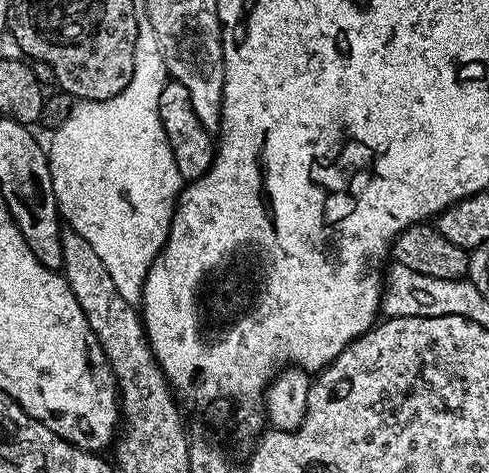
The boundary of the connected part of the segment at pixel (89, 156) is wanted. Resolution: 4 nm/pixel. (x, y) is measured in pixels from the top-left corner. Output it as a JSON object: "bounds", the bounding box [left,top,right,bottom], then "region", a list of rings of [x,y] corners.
{"bounds":[48,17,184,305],"region":[[[142,17],[138,20],[138,36],[136,37],[136,57],[132,69],[132,81],[116,97],[92,101],[83,99],[75,102],[74,107],[68,114],[68,119],[62,125],[52,131],[50,143],[48,142],[48,187],[52,192],[52,198],[58,205],[61,218],[68,222],[69,230],[80,233],[92,249],[104,261],[104,269],[112,273],[112,281],[116,281],[116,289],[120,289],[120,297],[124,297],[131,305],[137,304],[142,297],[142,286],[146,280],[146,274],[154,263],[154,258],[162,253],[162,246],[165,245],[170,235],[170,222],[174,216],[174,204],[177,203],[179,195],[182,194],[184,181],[180,177],[180,169],[176,169],[176,157],[172,157],[172,149],[168,145],[168,137],[164,133],[164,125],[160,125],[160,93],[168,81],[166,66],[164,65],[164,53],[160,53],[160,41],[156,41],[156,29]]]}

